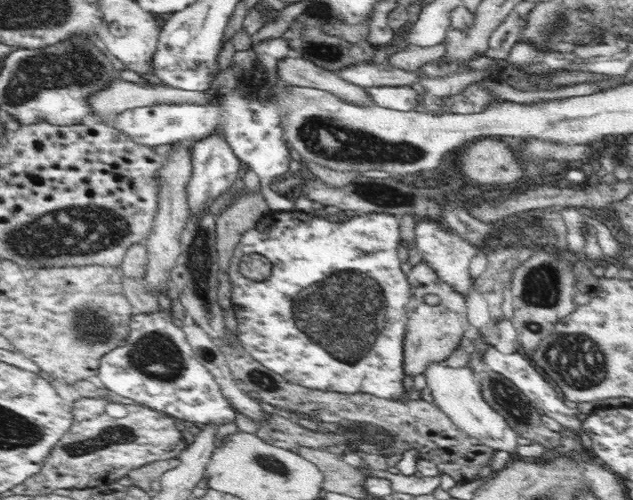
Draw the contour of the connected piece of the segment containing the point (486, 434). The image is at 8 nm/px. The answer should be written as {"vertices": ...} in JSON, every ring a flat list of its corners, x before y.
{"vertices":[[431,362,423,374,426,378,426,386,431,389,433,402,451,419,451,422,455,423,458,429,494,450,515,452,518,446,518,434,509,426,503,415,485,402,479,386,473,379,471,369,466,366,452,368,445,362]]}

